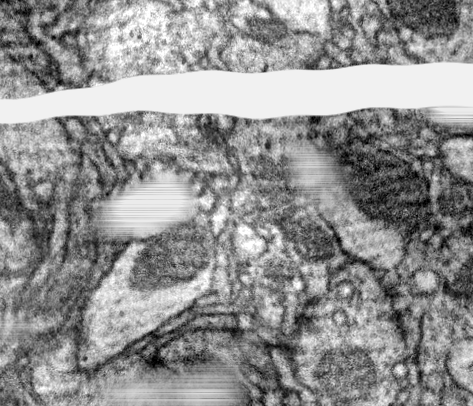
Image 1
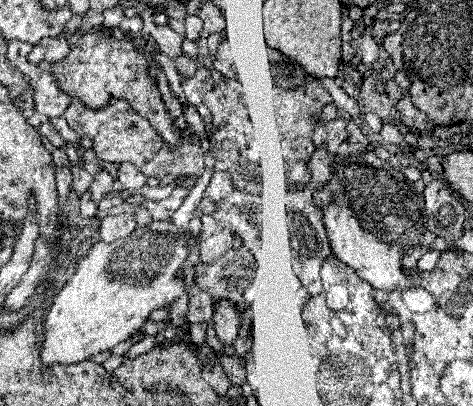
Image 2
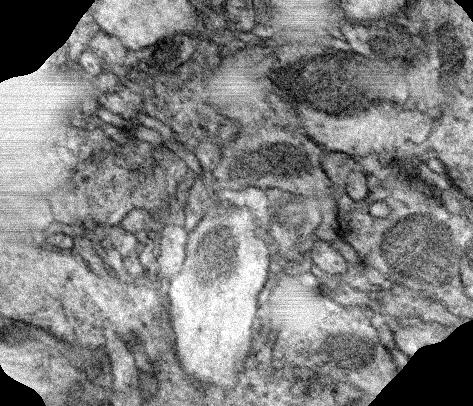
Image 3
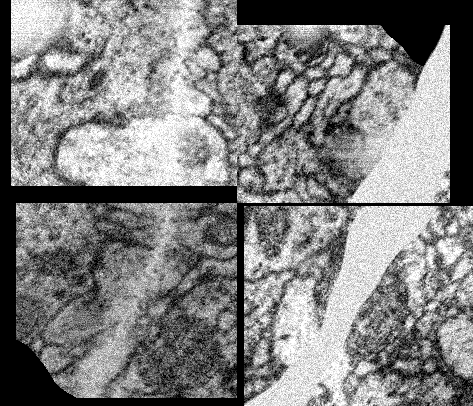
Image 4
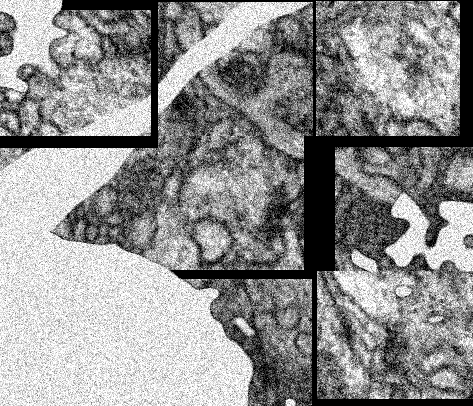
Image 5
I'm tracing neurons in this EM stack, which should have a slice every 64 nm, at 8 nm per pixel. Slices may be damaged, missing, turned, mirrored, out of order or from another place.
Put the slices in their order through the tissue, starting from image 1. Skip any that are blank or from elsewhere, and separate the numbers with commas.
1, 2, 3, 4, 5

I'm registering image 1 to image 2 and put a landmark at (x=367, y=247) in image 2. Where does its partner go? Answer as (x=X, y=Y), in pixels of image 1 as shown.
(x=376, y=237)

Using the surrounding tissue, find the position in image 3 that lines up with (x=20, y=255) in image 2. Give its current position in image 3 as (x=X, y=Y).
(x=118, y=353)

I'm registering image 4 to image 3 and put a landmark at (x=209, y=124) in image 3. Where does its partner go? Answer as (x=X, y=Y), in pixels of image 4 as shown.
(x=275, y=181)

